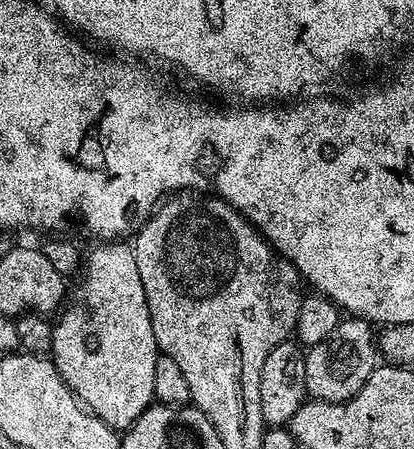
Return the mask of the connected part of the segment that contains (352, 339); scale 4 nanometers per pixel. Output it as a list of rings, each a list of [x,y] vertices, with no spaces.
[[[343,318],[325,342],[317,342],[306,349],[305,386],[310,399],[343,404],[366,386],[377,367],[377,336],[374,331],[371,333],[371,328],[362,318]]]

